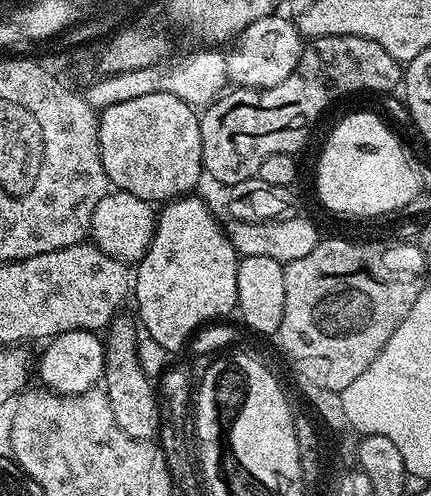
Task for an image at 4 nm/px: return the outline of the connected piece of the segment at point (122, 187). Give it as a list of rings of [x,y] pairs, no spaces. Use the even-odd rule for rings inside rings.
[[[151,93],[99,110],[98,120],[102,167],[119,192],[167,203],[195,190],[204,173],[204,160],[200,119],[193,106],[169,93]]]

